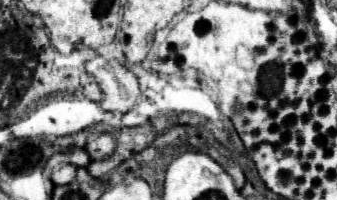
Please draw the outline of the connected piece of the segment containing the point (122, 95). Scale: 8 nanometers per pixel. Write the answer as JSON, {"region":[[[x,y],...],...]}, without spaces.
{"region":[[[94,56],[86,64],[86,72],[94,76],[104,92],[102,108],[108,112],[128,112],[138,96],[138,78],[120,60]]]}

